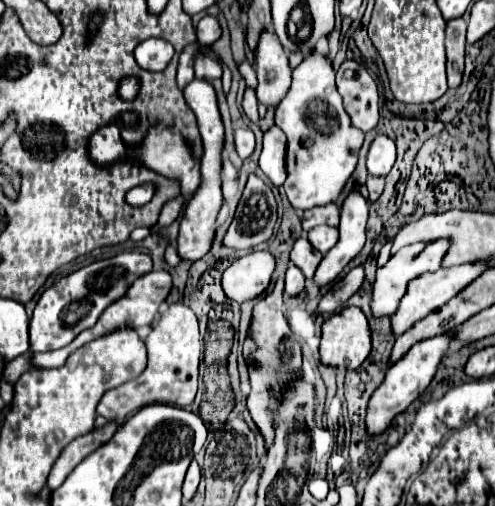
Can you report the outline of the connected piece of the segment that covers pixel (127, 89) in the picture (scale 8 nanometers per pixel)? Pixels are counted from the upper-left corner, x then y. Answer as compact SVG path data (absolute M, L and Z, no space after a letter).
M124 77L118 83L118 95L124 101L134 101L140 91L140 79L138 77Z

